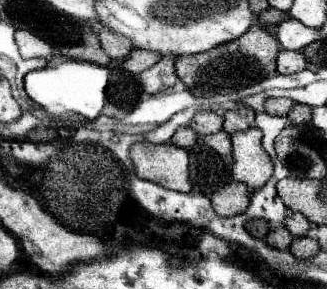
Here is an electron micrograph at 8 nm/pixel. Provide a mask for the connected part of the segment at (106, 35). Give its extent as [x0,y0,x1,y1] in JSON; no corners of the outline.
[99,29,131,59]

